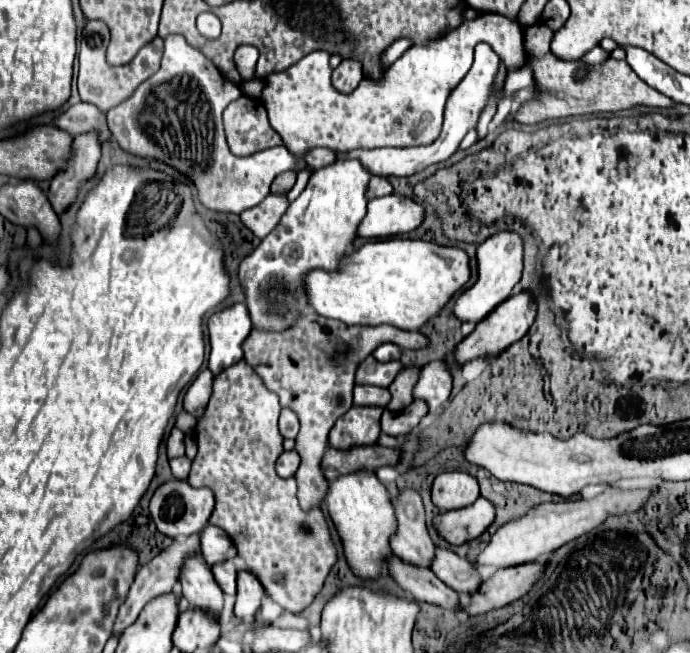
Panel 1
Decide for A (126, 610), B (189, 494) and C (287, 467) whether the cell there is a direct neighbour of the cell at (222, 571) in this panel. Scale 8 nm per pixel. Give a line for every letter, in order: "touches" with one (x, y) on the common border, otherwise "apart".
A: apart
B: apart
C: apart

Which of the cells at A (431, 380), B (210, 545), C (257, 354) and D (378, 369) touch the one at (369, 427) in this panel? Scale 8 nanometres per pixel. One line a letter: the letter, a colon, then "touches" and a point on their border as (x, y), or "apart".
A: apart
B: apart
C: touches (334, 423)
D: apart

